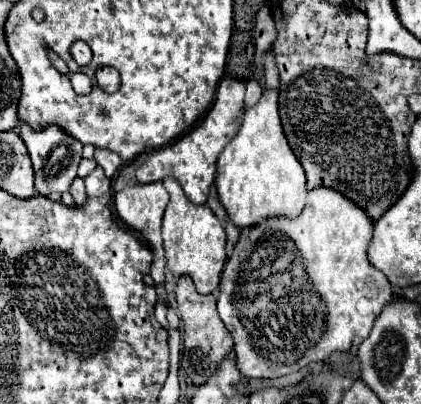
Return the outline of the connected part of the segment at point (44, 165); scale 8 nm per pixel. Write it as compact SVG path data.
M19 125L19 135L25 141L31 161L33 161L37 193L43 197L47 197L49 193L67 193L73 179L77 177L77 167L81 161L83 145L79 145L79 141L75 141L73 137L67 137L67 133L55 127L47 127L39 133L31 133L31 129L27 129L25 125Z

